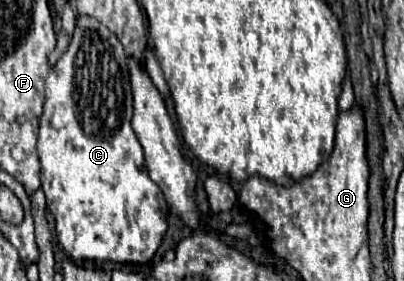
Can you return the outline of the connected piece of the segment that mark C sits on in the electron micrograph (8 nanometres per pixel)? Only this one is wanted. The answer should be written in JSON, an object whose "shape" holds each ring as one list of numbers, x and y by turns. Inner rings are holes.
{"shape":[[78,16,68,50,56,66,52,66,46,78,44,112,40,116,38,132,38,156,42,164,42,190,46,194,46,206,56,220,58,242,74,262,108,260,120,264,146,264,160,248,160,238,168,228,168,206,162,192,148,176,142,146,130,126,130,120,132,90,124,48,116,34,112,34,96,18]]}

